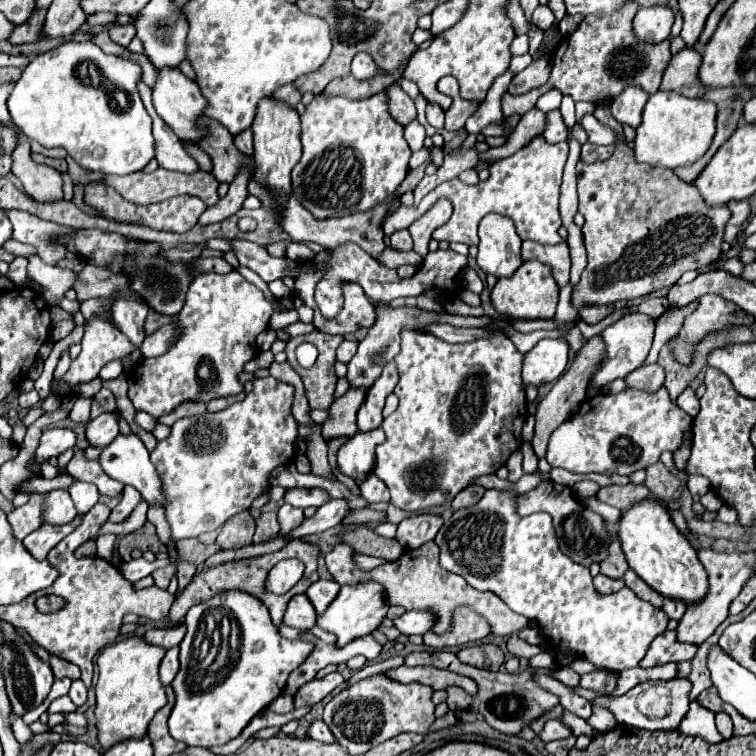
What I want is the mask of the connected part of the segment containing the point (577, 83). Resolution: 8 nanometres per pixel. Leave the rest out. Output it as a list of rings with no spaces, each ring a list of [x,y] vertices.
[[[634,1],[626,3],[620,11],[608,17],[594,17],[588,15],[584,21],[578,25],[578,29],[562,37],[560,47],[552,51],[550,63],[552,63],[552,73],[546,85],[530,89],[528,93],[522,95],[512,95],[504,93],[502,95],[502,111],[504,117],[512,113],[526,113],[530,111],[538,97],[544,95],[550,87],[556,87],[562,91],[562,95],[570,95],[574,101],[596,101],[600,97],[614,99],[616,95],[622,93],[626,85],[640,85],[644,91],[650,95],[658,91],[662,73],[666,69],[666,63],[670,59],[670,41],[662,43],[634,43],[632,35],[632,22],[634,19]]]

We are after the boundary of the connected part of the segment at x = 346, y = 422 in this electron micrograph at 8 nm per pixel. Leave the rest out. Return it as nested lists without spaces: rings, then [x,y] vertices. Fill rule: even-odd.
[[[348,389],[342,397],[338,397],[332,407],[330,407],[330,419],[322,425],[322,435],[324,439],[332,439],[332,437],[352,437],[358,433],[356,427],[356,413],[360,409],[360,403],[364,403],[364,395],[368,389],[364,391],[352,391]]]

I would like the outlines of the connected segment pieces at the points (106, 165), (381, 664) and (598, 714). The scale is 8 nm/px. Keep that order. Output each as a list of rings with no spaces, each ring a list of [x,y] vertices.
[[[92,41],[62,43],[52,51],[36,55],[22,71],[22,77],[8,97],[8,111],[24,135],[36,139],[44,147],[64,147],[68,155],[84,169],[110,175],[128,175],[144,169],[154,157],[154,137],[150,131],[152,119],[146,113],[136,89],[140,75],[140,65],[130,59],[108,55]]]
[[[403,656],[392,657],[385,661],[366,661],[364,666],[353,674],[353,676],[348,680],[348,687],[357,683],[358,681],[374,675],[379,672],[385,672],[393,668],[397,668],[404,664]]]
[[[595,705],[595,712],[592,713],[587,722],[593,729],[600,732],[609,731],[617,725],[614,715],[609,710],[598,705]]]

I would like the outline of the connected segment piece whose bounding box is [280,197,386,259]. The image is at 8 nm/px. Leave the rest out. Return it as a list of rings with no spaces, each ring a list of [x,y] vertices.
[[[290,197],[288,205],[282,211],[280,223],[282,229],[292,237],[292,241],[314,241],[318,245],[322,245],[328,251],[334,251],[336,247],[344,245],[344,243],[356,243],[358,247],[362,247],[364,251],[368,251],[368,255],[372,255],[374,259],[378,259],[378,255],[384,251],[384,233],[382,233],[382,219],[386,215],[386,207],[374,207],[368,213],[360,213],[360,215],[348,215],[348,217],[338,217],[338,219],[314,219],[310,211],[306,211],[296,197]]]

